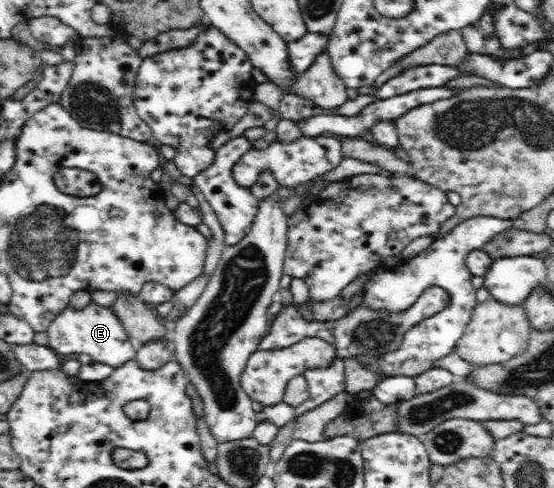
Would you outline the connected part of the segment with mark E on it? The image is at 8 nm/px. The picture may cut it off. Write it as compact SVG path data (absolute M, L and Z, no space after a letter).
M91 302L86 308L63 308L52 320L47 330L48 346L57 354L89 356L101 364L115 369L131 360L136 359L138 346L131 340L123 328L121 321L109 307L99 306Z

